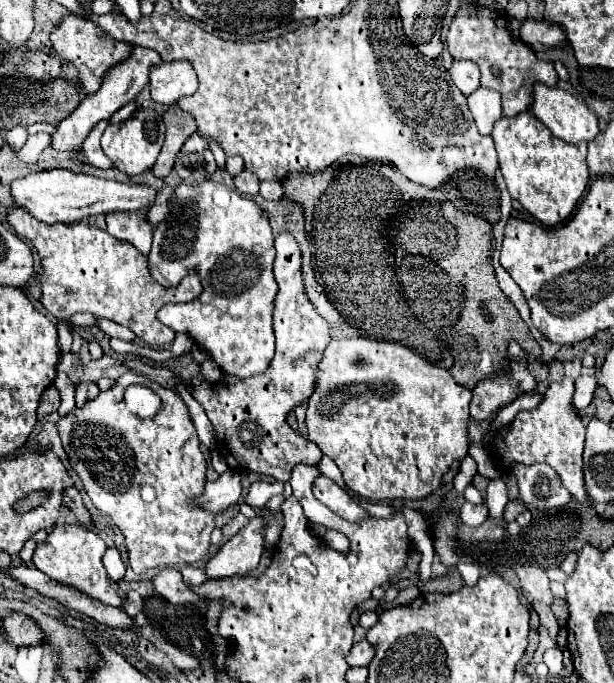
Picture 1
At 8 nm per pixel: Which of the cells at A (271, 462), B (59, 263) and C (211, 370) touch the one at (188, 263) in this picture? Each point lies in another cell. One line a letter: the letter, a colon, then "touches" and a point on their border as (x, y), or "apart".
A: touches (271, 320)
B: touches (172, 286)
C: touches (216, 363)

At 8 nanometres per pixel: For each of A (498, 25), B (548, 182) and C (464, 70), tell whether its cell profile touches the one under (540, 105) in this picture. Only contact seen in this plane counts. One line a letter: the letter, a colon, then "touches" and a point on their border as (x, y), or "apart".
A: touches (533, 91)
B: touches (553, 133)
C: apart

